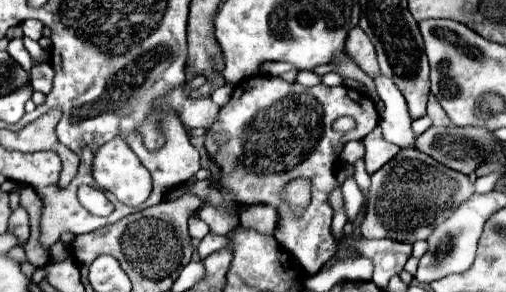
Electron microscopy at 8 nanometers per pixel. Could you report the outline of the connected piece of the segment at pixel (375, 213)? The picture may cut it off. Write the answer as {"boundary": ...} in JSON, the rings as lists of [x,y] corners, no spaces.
{"boundary":[[[401,150],[371,176],[371,190],[367,194],[367,212],[361,224],[363,238],[389,238],[413,244],[425,240],[433,226],[449,218],[453,208],[475,192],[469,176],[455,172],[419,150]]]}

